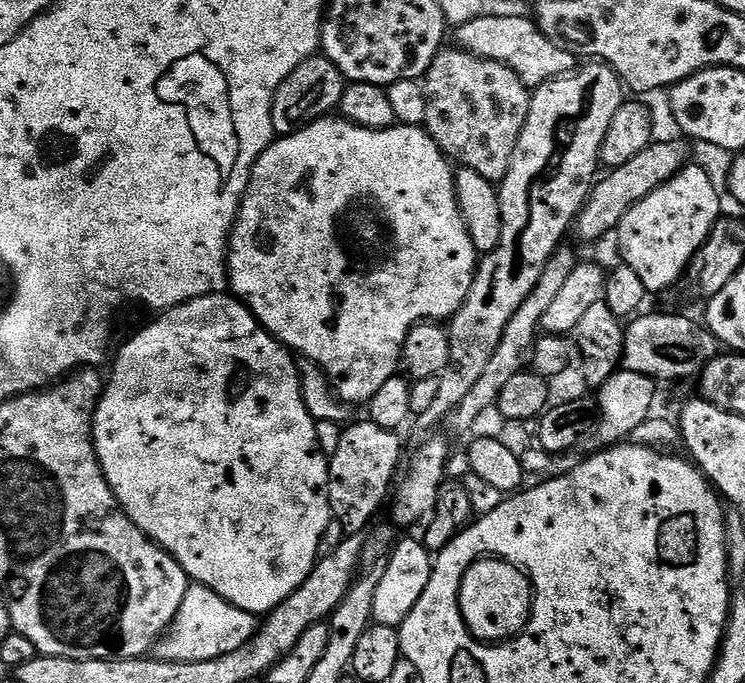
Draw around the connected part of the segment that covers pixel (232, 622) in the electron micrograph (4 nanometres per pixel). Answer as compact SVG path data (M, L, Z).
M193 583L186 598L182 598L182 606L174 622L161 636L154 652L159 659L170 660L177 664L217 660L220 656L243 648L255 636L257 627L258 620L253 613L235 608L205 584Z

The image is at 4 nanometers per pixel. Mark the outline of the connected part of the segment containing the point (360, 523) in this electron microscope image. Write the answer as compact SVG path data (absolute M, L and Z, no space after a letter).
M371 418L356 423L349 423L343 429L338 451L328 462L328 501L332 519L348 534L363 533L363 528L375 518L376 511L393 491L396 467L400 464L400 440L393 429L378 426Z

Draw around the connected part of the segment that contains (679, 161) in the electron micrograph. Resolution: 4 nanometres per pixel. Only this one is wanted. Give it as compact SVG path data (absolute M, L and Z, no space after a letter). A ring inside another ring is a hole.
M683 139L659 140L649 144L646 150L642 150L642 154L630 158L630 162L622 162L622 166L611 169L604 174L608 176L601 175L593 183L588 201L574 221L574 232L577 232L582 239L600 240L607 232L615 233L620 227L622 218L626 218L626 214L633 206L642 202L642 198L654 194L658 186L673 180L686 167L690 160L687 148L689 145Z

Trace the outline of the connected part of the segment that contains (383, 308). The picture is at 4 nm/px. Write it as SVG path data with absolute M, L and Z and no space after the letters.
M329 114L323 120L315 120L306 125L302 130L298 130L289 136L282 136L273 139L268 149L254 162L252 173L248 179L248 189L244 191L244 197L240 203L240 213L236 216L236 223L232 225L232 235L230 237L230 247L228 249L228 283L230 285L231 295L235 296L252 311L256 316L256 321L260 323L264 329L272 336L275 336L285 348L293 353L299 354L303 359L311 360L328 376L328 381L332 383L336 390L337 396L343 403L349 406L367 405L373 398L374 394L378 394L380 387L388 381L391 376L397 375L398 372L398 353L404 347L408 332L421 322L448 322L455 316L456 311L462 306L462 302L466 298L466 294L470 294L470 286L472 279L476 277L476 269L478 267L478 253L476 247L470 242L470 236L464 225L464 219L460 213L460 207L456 201L456 184L454 181L454 168L447 156L440 151L440 147L434 143L432 137L428 135L423 127L411 128L409 124L402 124L395 128L387 128L386 130L366 130L352 124L343 118L337 118L335 115Z

